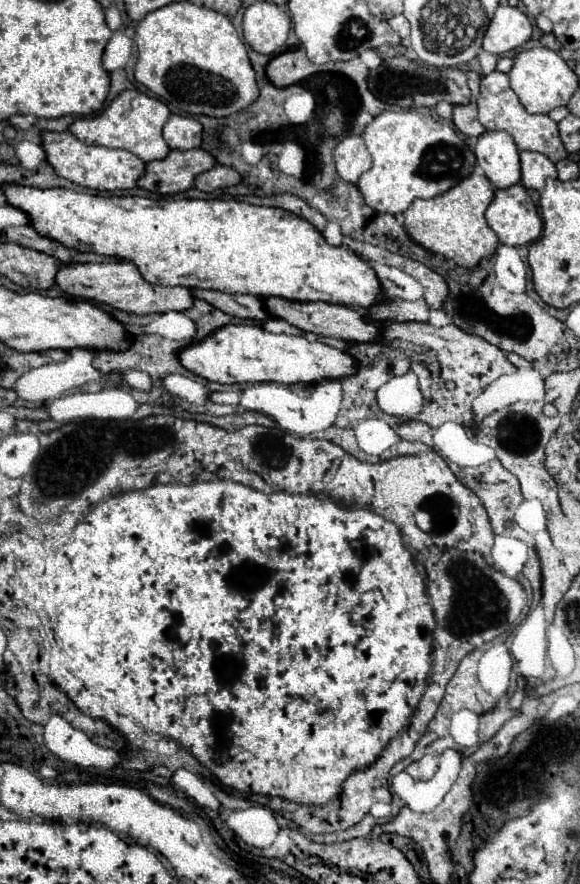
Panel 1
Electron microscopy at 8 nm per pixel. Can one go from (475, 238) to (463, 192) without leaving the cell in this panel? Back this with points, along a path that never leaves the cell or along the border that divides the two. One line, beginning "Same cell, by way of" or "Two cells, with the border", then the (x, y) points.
Same cell, by way of (464, 215)

